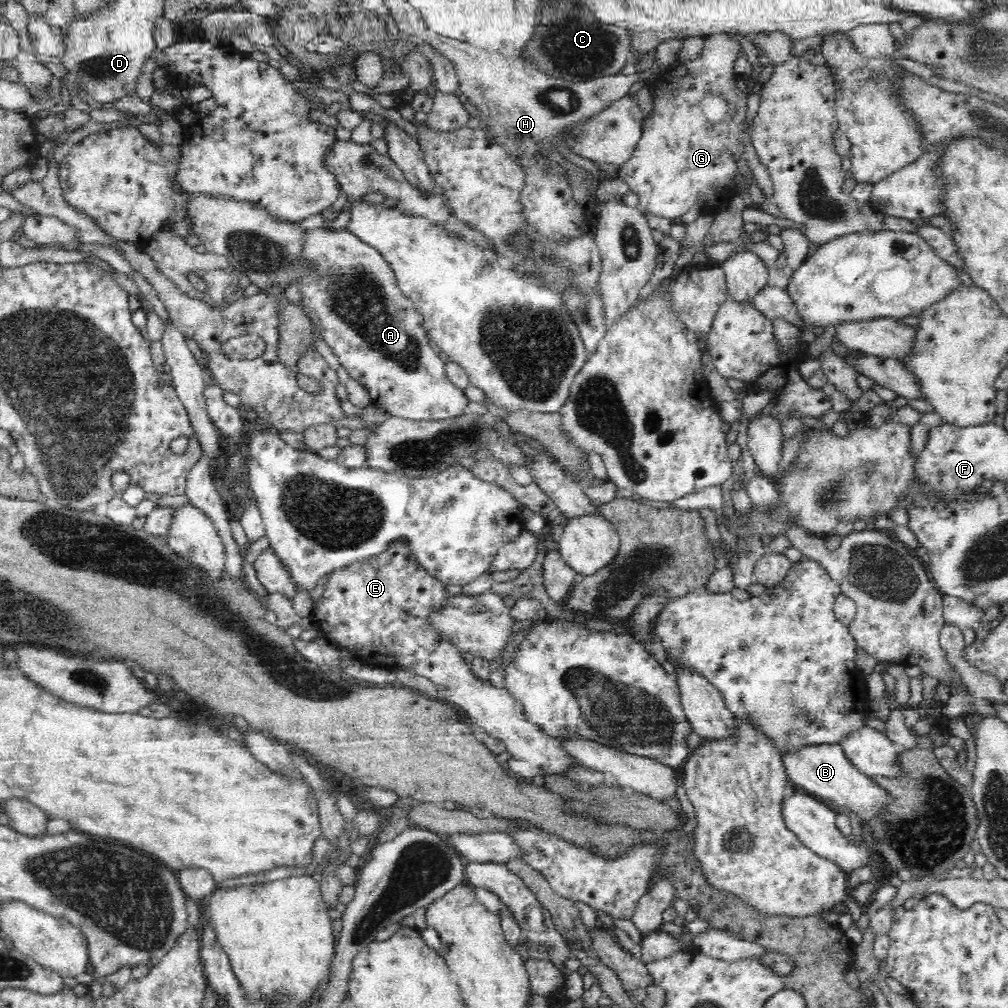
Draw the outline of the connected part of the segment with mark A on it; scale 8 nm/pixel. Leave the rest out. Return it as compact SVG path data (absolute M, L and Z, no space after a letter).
M314 226L311 229L307 229L306 232L308 232L306 238L304 238L306 248L302 250L302 256L315 263L317 272L312 276L308 276L304 280L302 287L299 288L302 294L302 307L309 316L315 332L319 332L324 342L332 348L332 352L338 356L340 364L348 371L350 378L356 378L364 383L364 386L368 387L368 391L370 391L373 402L378 403L380 407L389 411L394 417L419 421L440 421L456 418L460 414L464 414L464 410L469 402L468 397L462 389L458 388L456 384L448 379L444 360L430 346L430 338L428 337L427 330L424 328L422 315L414 308L412 301L400 290L396 275L391 265L384 259L383 254L370 245L370 243L362 241L360 237L352 234L347 229L326 229Z

